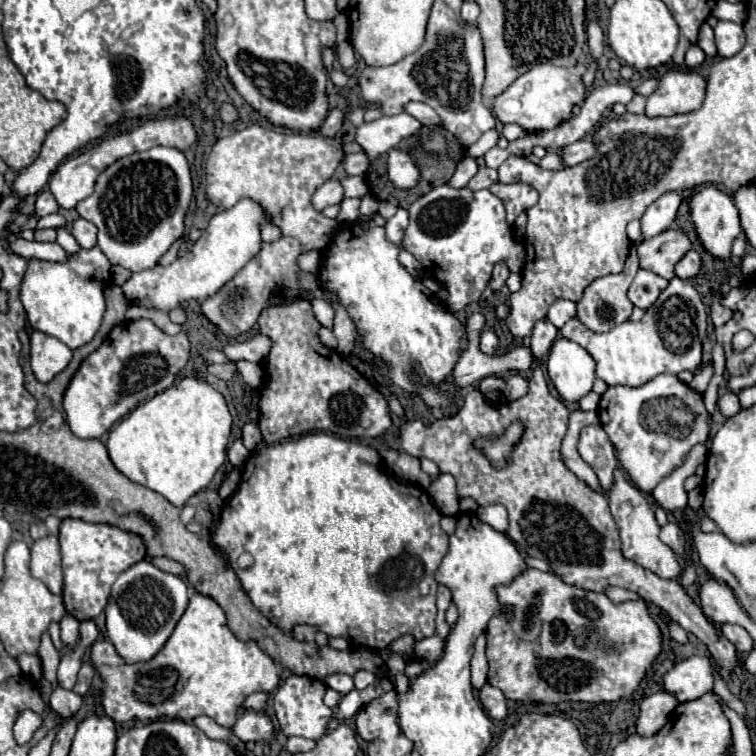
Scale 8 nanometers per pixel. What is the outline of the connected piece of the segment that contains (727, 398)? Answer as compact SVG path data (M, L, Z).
M732 392L722 394L722 396L718 398L718 406L720 406L720 412L722 412L724 416L732 416L732 414L736 414L736 412L742 408L738 396L732 394Z

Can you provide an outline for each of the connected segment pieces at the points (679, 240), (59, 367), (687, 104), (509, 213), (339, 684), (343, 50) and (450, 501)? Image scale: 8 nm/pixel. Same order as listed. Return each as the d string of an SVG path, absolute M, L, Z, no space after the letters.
M680 228L664 230L658 236L636 244L636 252L640 258L640 268L650 270L666 280L674 276L676 264L692 250L692 242L688 234Z
M34 332L30 336L30 366L38 382L48 384L56 374L60 374L68 362L72 360L72 350L66 348L60 340L46 336L42 332Z
M670 70L660 78L658 90L648 96L646 116L674 116L696 112L706 96L706 78L698 72Z
M496 182L496 184L492 184L490 192L504 202L506 220L509 225L514 224L514 218L520 212L528 210L538 200L538 192L534 188L530 188L528 184L500 184L500 182Z
M332 674L332 676L328 676L328 678L324 680L324 684L326 684L328 688L338 690L340 694L348 694L350 690L354 690L354 680L352 680L352 676L348 676L348 674Z
M340 42L340 44L338 44L338 62L340 62L340 66L342 66L344 70L354 66L356 58L354 58L354 50L352 50L352 46L350 46L348 42Z
M440 474L428 488L428 494L434 502L434 506L446 514L456 516L458 514L458 494L456 494L456 482L450 474Z

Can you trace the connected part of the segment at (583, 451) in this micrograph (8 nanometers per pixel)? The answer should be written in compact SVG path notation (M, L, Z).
M584 426L580 432L580 440L578 440L578 452L580 452L582 460L592 466L592 470L596 472L596 476L600 480L600 486L608 494L614 484L614 470L618 466L618 460L614 454L614 446L612 446L610 438L606 436L604 428L602 426Z

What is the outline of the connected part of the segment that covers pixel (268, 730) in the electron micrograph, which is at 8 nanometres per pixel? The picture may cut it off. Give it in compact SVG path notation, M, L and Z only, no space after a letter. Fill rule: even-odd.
M246 710L238 716L232 732L242 740L242 742L262 742L266 748L270 748L270 744L276 740L276 734L274 734L274 720L272 716L262 710L262 712L256 712L256 710Z

